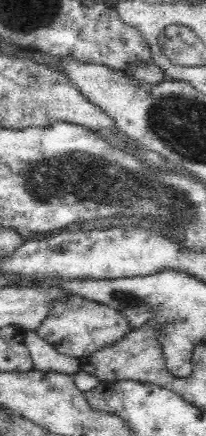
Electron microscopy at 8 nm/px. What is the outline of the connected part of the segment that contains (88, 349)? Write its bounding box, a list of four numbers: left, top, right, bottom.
[36,295,133,361]

